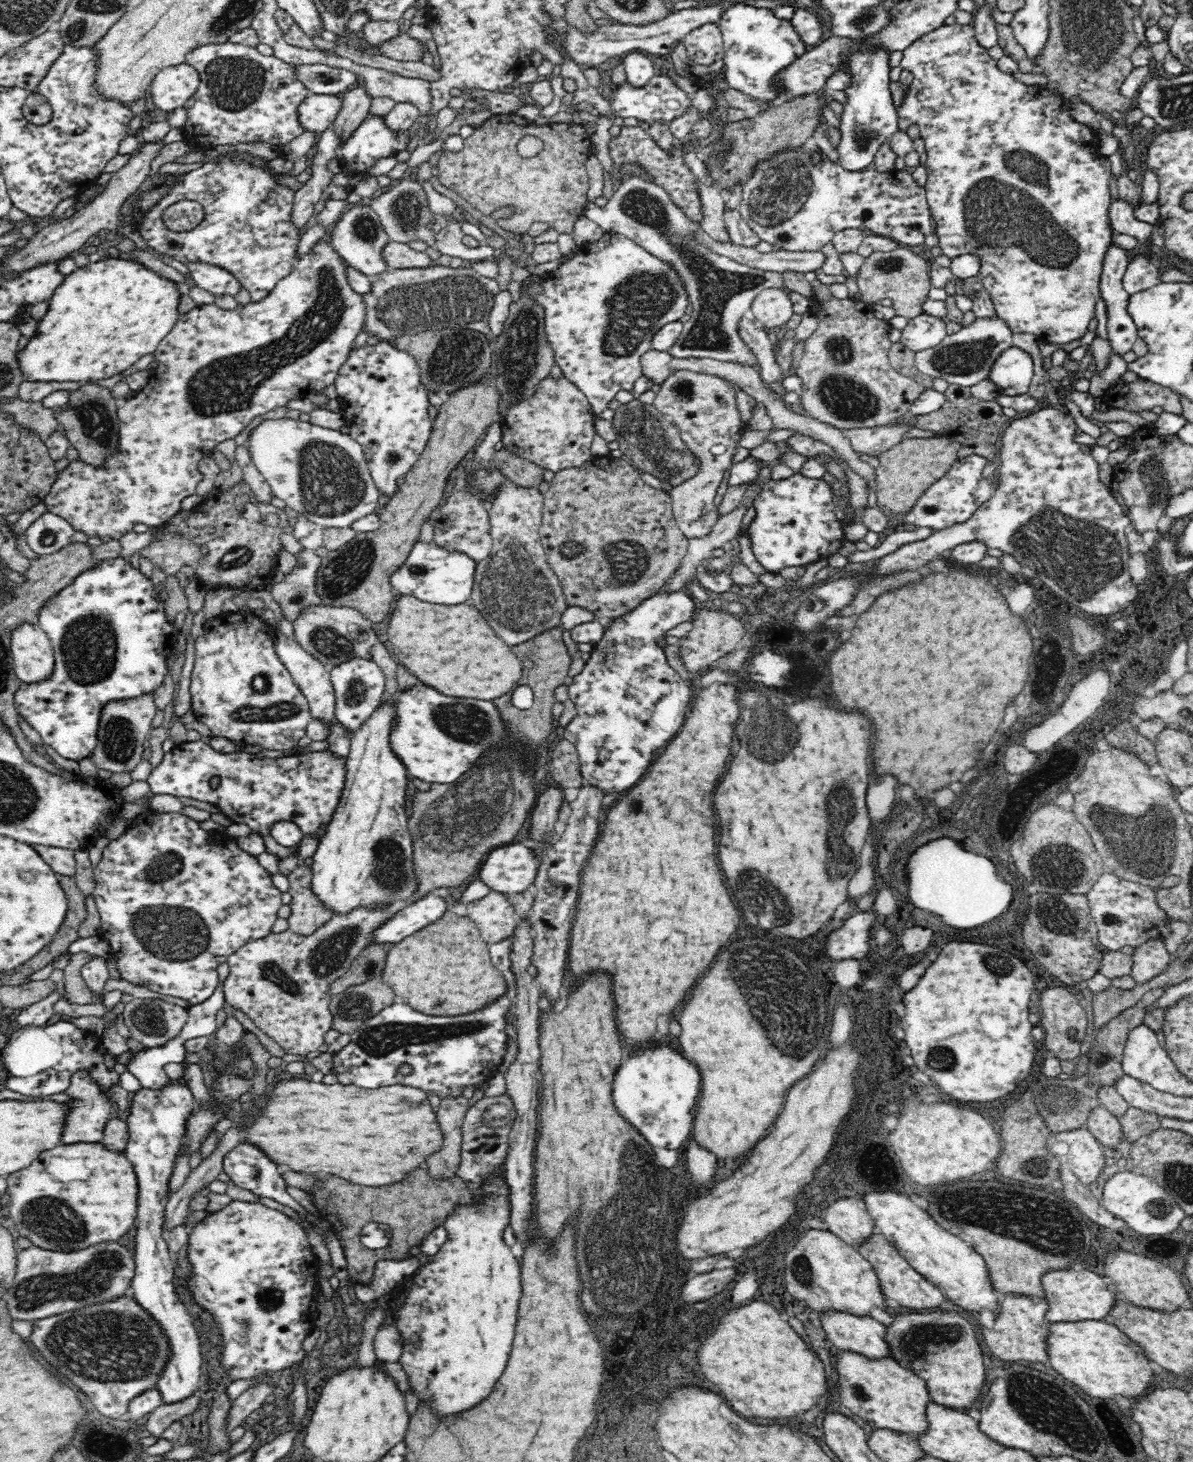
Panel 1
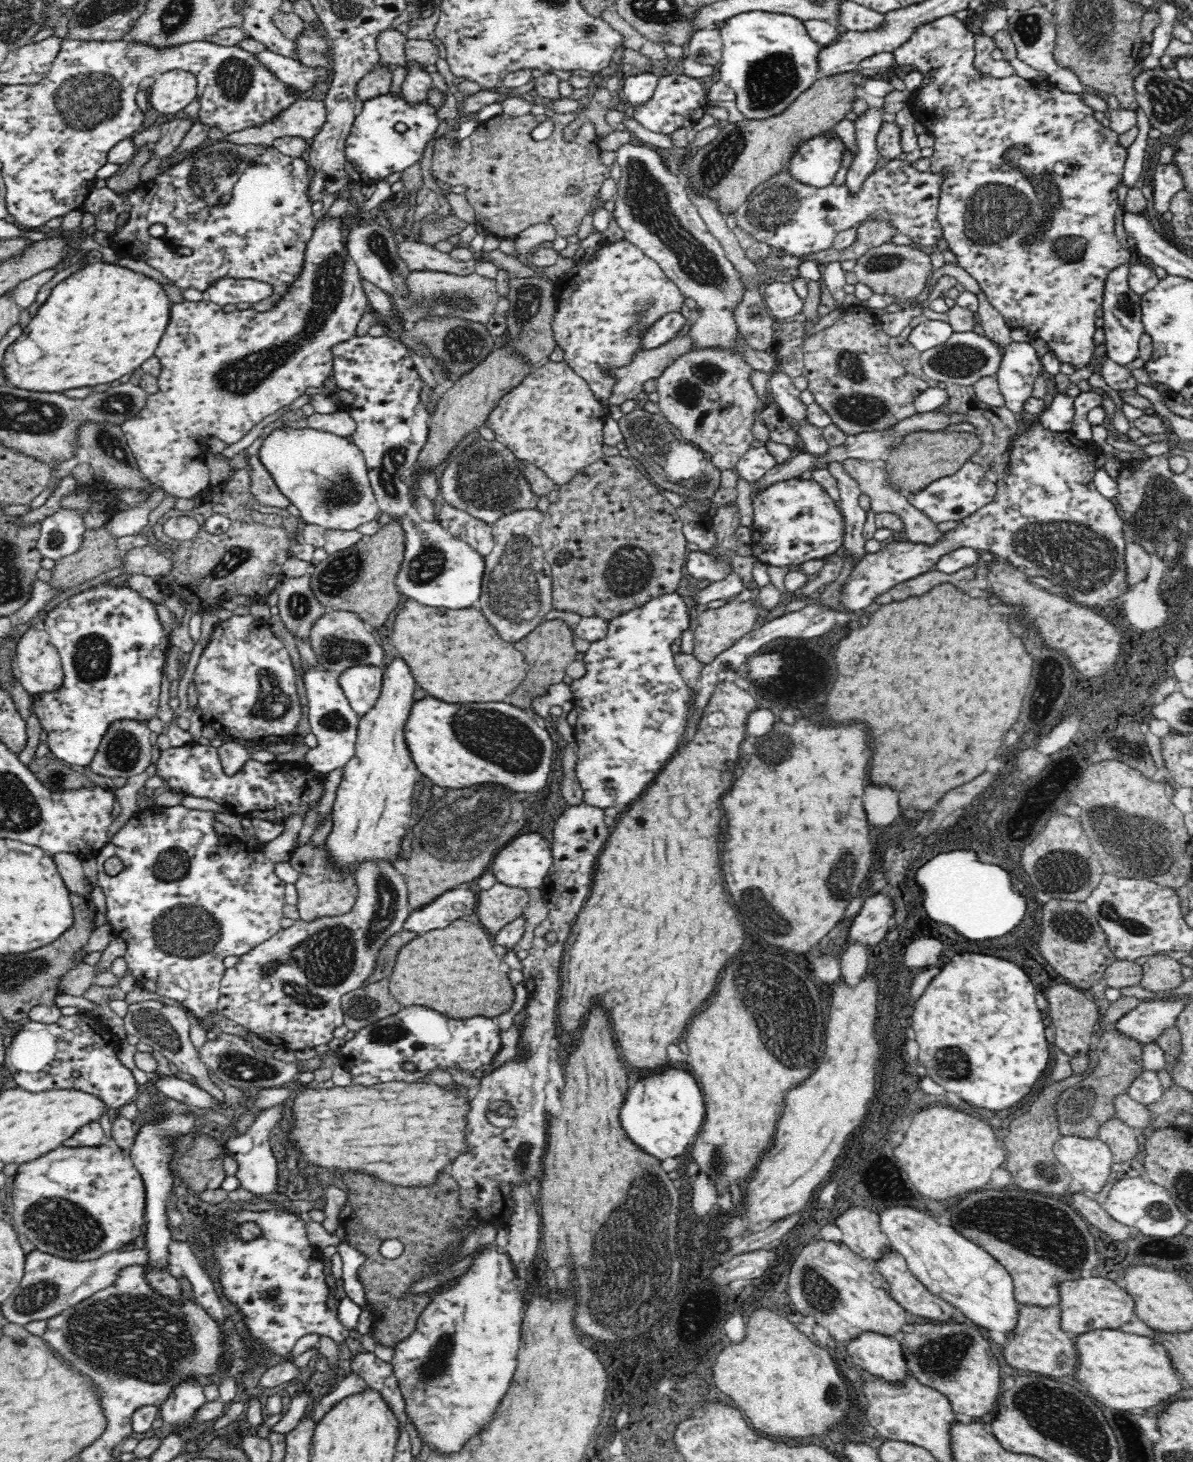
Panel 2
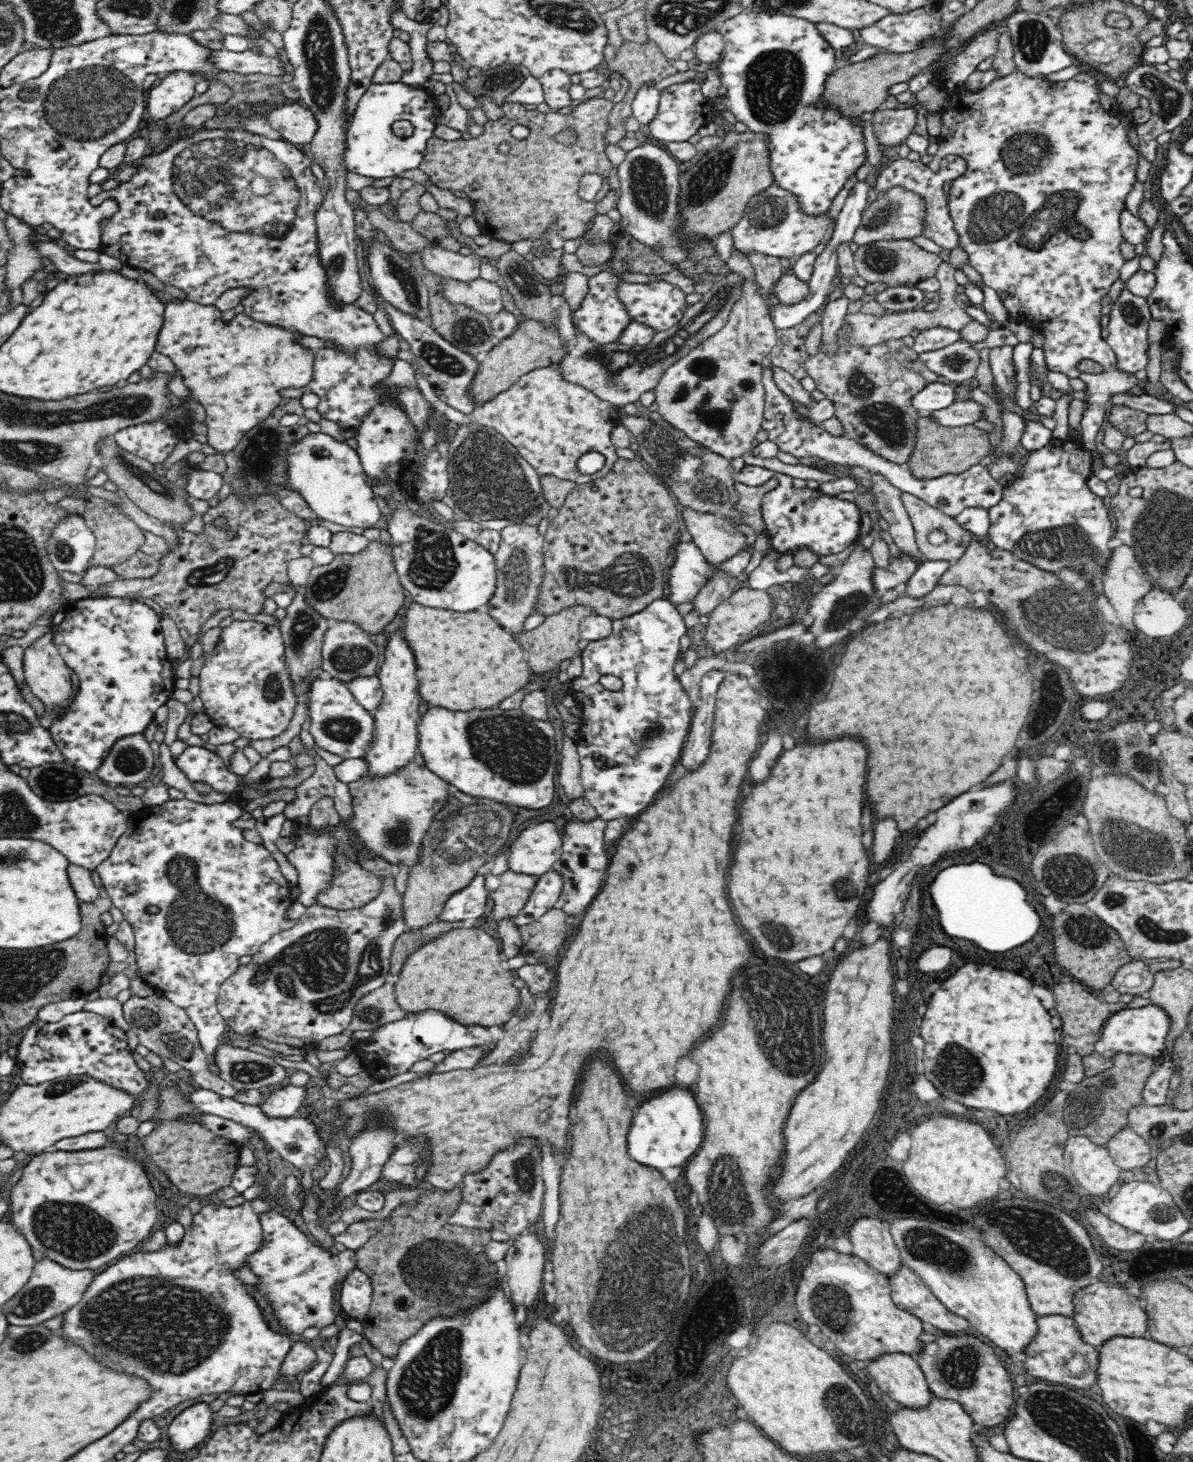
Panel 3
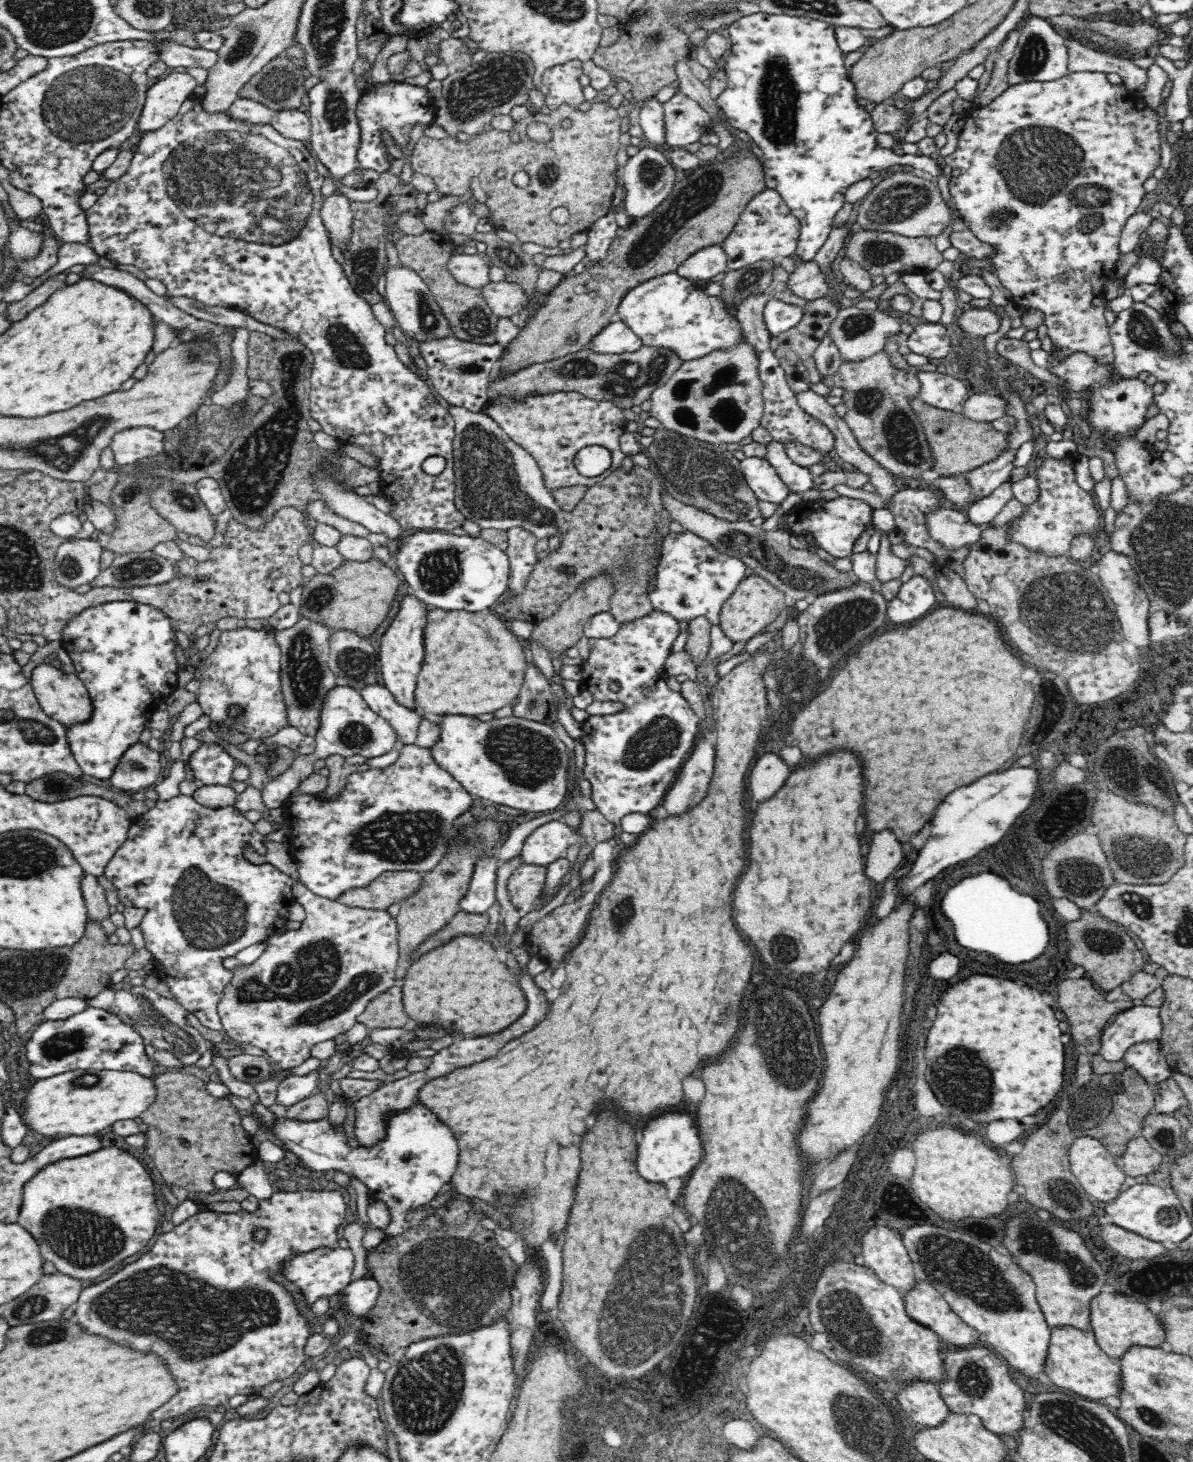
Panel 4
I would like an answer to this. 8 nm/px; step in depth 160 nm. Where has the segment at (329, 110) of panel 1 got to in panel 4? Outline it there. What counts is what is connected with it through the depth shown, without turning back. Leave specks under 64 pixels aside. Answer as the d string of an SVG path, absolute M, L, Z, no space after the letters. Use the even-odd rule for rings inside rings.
M299 109L275 111L270 123L278 132L294 141L303 142L311 137L311 120Z

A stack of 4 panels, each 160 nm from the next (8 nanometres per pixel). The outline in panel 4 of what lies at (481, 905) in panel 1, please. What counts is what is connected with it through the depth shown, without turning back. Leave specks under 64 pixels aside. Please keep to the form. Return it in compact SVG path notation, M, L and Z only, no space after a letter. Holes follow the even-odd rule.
M522 864L514 870L507 882L513 906L518 910L532 911L535 900L542 895L547 880L546 865Z

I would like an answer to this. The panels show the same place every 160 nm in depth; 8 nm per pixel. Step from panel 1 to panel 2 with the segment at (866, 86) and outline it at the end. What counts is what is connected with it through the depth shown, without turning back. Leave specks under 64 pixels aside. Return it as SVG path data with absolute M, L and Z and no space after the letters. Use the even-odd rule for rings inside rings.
M868 108L864 114L860 114L854 121L855 138L858 154L854 156L852 165L848 168L845 185L852 196L860 194L864 184L876 168L878 160L881 159L877 148L876 135L880 125L888 115L882 108Z

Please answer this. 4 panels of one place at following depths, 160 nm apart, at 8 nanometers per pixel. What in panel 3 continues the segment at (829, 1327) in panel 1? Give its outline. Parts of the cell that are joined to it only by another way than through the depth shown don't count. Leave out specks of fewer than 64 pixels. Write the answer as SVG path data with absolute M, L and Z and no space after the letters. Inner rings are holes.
M883 1355L866 1368L891 1405L920 1411L932 1404L934 1394L914 1357Z

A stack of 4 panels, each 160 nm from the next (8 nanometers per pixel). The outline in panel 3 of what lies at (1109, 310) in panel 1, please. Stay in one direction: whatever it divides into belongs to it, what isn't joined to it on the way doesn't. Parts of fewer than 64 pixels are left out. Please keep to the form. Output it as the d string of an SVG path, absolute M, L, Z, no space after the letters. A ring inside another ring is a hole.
M1123 288L1120 296L1114 302L1108 322L1107 343L1112 347L1114 355L1116 355L1115 368L1119 372L1132 375L1138 372L1140 368L1144 370L1150 356L1150 340L1148 340L1148 330L1150 330L1150 320L1152 320L1152 309L1148 301L1144 298L1139 298L1128 291L1128 288Z

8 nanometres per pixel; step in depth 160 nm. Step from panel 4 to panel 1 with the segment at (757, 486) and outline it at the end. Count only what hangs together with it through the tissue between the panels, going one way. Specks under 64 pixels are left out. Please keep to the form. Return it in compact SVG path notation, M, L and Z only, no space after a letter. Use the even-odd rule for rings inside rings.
M794 473L786 479L767 482L755 499L756 517L747 528L756 559L771 573L791 566L820 565L827 561L845 542L844 525L835 508L829 481L808 478Z

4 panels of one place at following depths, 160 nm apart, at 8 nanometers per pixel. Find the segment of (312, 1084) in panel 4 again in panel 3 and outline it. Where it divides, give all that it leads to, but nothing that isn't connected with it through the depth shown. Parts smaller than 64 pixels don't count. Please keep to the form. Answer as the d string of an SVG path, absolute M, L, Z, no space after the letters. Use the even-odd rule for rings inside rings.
M288 1084L288 1086L271 1092L266 1101L261 1104L261 1108L268 1116L292 1117L298 1115L298 1108L302 1106L304 1100L306 1100L305 1086Z

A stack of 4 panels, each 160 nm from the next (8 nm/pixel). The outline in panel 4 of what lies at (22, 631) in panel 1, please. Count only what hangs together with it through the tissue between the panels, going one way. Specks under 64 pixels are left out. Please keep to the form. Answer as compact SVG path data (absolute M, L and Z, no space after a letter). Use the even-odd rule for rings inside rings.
M48 660L34 668L31 682L40 706L52 719L71 727L74 724L87 723L92 718L94 714L92 697L76 673L66 673L58 669L56 662Z

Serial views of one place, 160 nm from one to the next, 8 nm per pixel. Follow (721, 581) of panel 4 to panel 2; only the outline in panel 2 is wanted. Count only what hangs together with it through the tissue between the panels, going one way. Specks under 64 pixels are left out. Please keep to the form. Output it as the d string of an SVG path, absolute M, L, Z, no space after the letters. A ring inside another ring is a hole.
M688 550L684 568L690 578L708 580L708 582L720 581L732 572L731 559L714 559L702 551Z

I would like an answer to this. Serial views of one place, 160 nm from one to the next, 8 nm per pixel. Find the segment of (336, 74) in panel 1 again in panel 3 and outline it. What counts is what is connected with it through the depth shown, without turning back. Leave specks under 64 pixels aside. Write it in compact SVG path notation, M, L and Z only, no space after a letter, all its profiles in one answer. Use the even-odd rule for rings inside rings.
M216 50L210 52L207 60L218 68L218 71L239 73L240 75L263 74L290 79L286 64L278 58L264 56L254 51L230 52Z

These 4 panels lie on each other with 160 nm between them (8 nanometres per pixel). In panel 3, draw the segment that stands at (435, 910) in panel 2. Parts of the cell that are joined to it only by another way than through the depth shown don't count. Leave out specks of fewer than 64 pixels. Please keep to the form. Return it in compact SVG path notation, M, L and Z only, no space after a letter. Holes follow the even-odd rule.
M480 871L464 890L460 890L448 899L439 920L477 919L486 912L486 908L488 908L488 890L486 890L483 873L483 871Z

